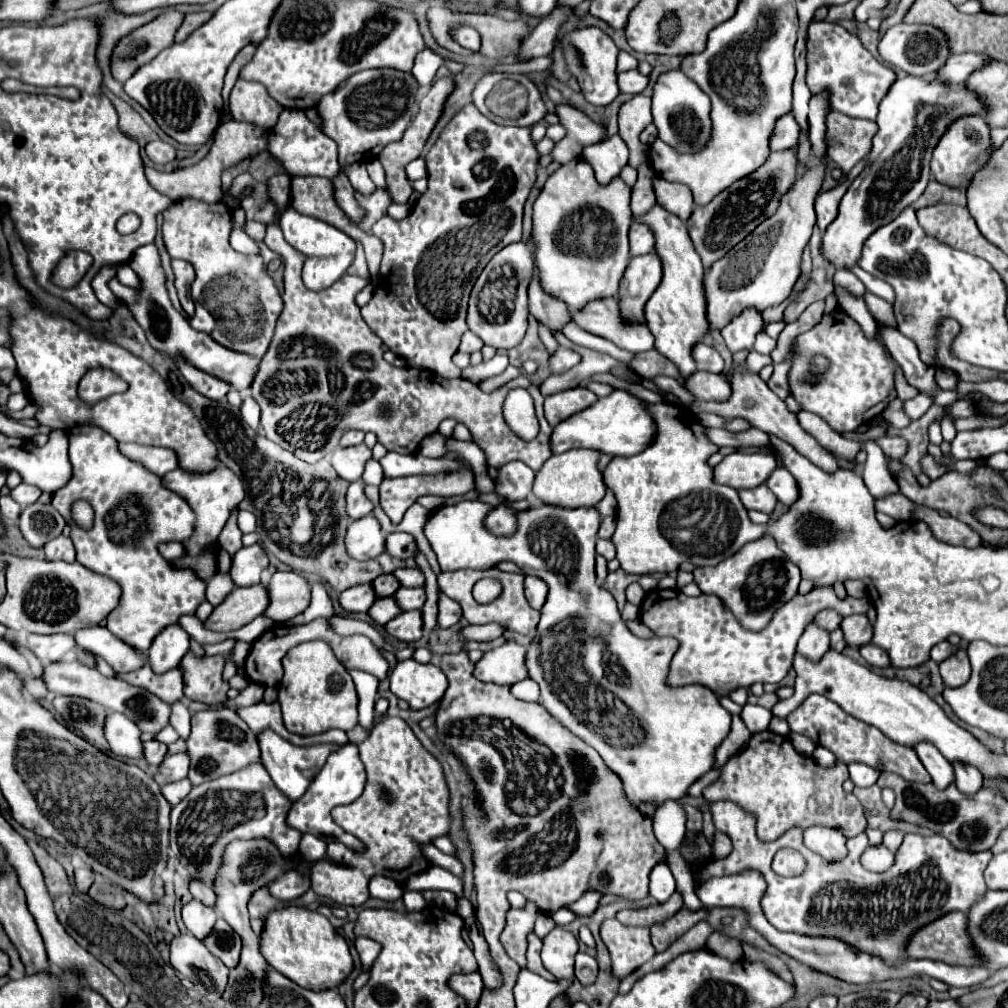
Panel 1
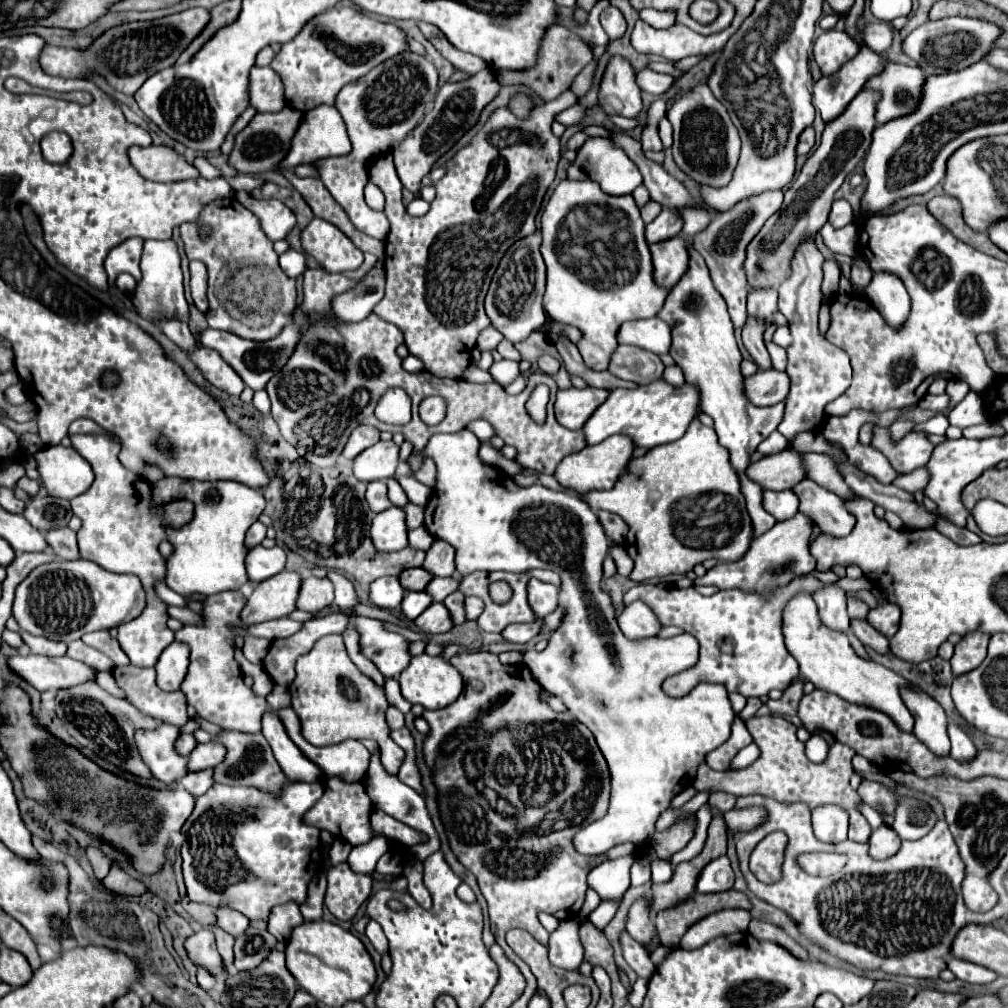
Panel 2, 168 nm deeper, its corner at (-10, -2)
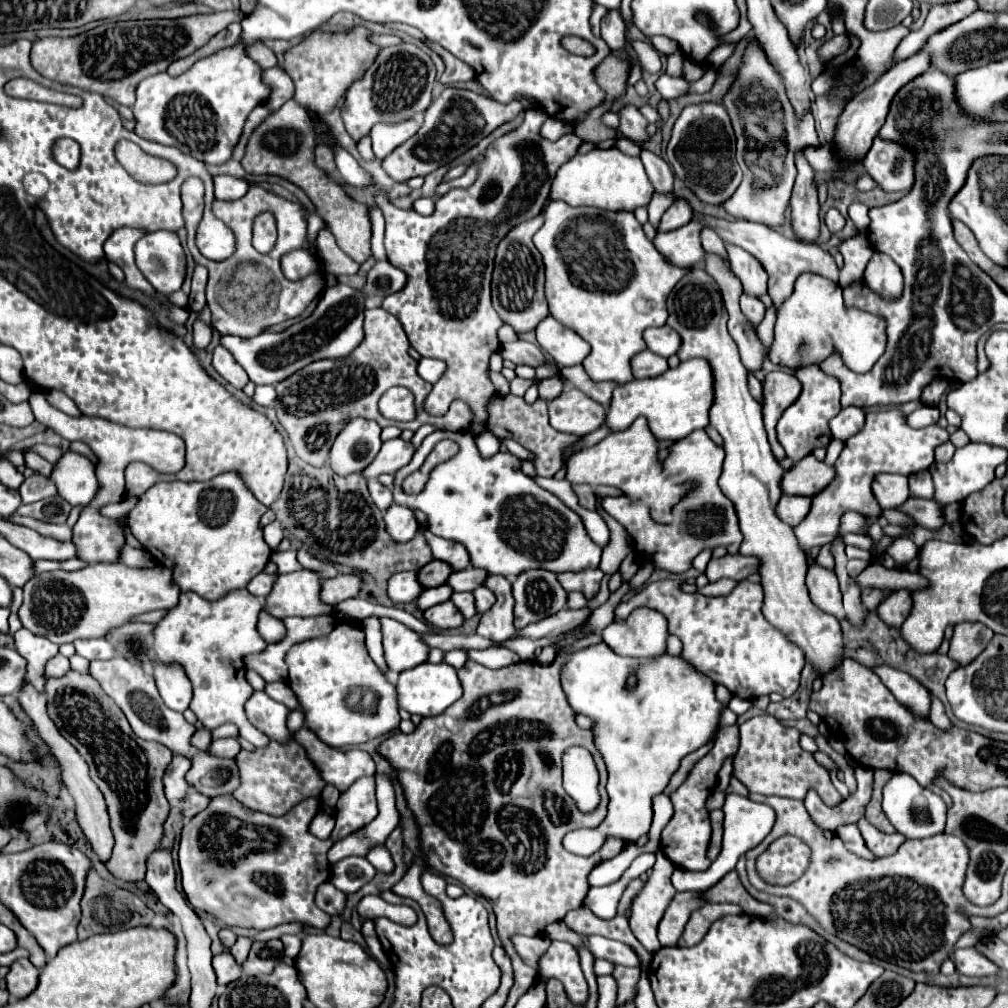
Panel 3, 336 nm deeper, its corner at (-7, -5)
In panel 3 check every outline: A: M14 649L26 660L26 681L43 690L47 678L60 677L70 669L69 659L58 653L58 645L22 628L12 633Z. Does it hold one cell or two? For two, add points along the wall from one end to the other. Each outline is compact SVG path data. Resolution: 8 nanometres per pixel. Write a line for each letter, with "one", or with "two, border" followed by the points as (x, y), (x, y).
A: two, border (58, 653), (45, 664), (42, 672), (46, 678)

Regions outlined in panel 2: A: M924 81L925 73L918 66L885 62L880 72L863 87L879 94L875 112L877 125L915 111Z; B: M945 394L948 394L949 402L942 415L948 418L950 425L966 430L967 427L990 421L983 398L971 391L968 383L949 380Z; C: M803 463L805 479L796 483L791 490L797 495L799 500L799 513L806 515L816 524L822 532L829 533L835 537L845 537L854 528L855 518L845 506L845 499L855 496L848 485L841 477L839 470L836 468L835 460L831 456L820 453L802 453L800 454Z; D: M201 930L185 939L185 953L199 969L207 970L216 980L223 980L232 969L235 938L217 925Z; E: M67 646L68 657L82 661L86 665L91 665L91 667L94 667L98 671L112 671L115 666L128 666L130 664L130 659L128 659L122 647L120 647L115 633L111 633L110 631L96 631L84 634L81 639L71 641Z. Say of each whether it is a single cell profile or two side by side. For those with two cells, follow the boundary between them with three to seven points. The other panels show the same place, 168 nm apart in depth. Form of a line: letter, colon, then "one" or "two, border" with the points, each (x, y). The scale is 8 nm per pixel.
A: one
B: two, border (971, 392), (951, 410), (947, 417)
C: two, border (805, 478), (807, 477), (817, 482), (838, 494), (844, 500)
D: two, border (210, 927), (217, 952), (224, 965), (229, 969)
E: two, border (81, 639), (86, 644), (103, 652), (115, 665)

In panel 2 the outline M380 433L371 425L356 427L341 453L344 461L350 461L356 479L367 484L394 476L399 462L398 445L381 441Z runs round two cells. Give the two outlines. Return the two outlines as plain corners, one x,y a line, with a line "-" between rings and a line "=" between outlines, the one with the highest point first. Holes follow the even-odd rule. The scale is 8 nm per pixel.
371,425
356,427
356,429
352,431
348,443
346,443
341,453
342,459
344,459
344,461
354,460
362,451
381,440
380,433
377,427
371,427
=
393,440
378,441
350,461
356,479
365,483
394,476
399,462
399,447

